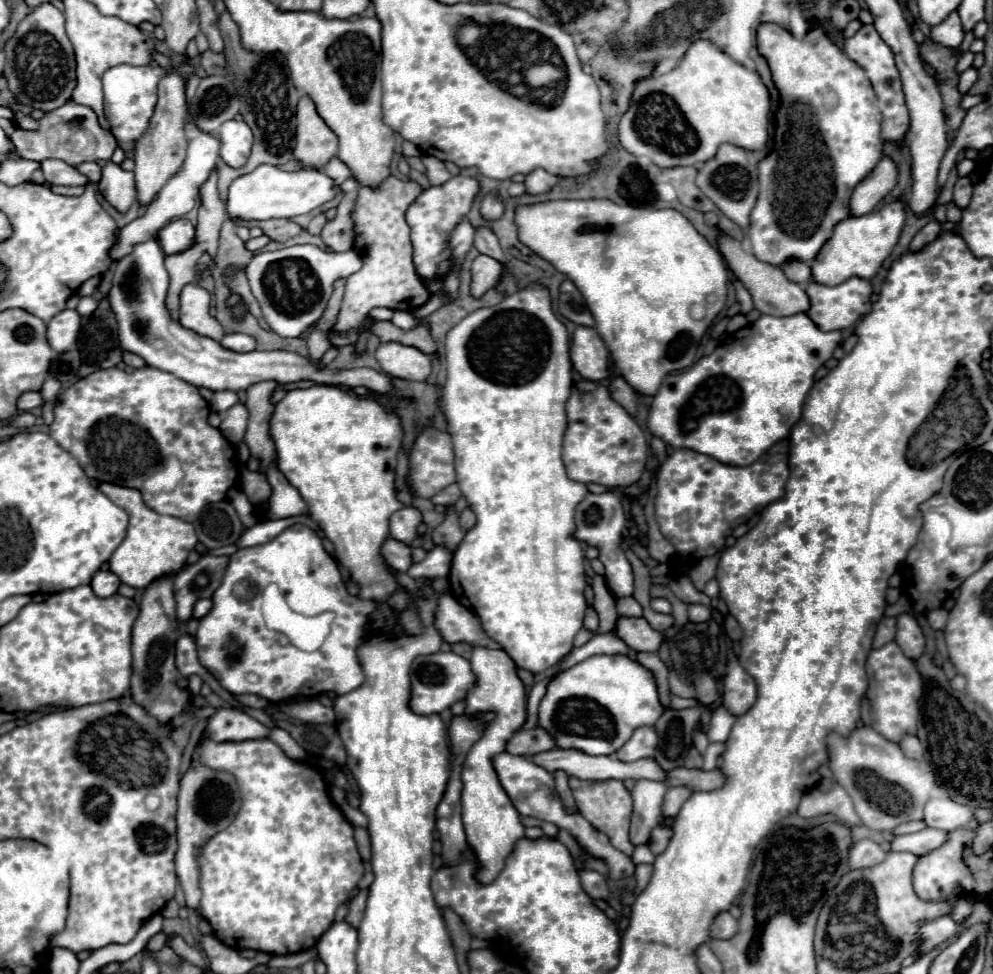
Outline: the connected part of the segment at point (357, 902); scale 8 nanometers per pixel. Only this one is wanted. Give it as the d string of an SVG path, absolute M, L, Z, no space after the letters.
M360 891L360 893L352 899L350 909L348 909L348 915L346 915L346 919L344 919L348 925L358 927L358 923L360 923L360 919L362 919L362 913L364 913L364 907L366 907L366 895L368 895L368 891Z

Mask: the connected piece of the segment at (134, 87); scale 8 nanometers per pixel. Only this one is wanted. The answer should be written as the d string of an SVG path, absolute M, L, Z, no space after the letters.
M116 65L102 75L104 83L104 115L110 123L110 133L116 137L118 147L126 153L128 159L134 159L136 143L148 129L148 121L154 113L158 101L158 83L166 77L168 71L164 67L134 67L134 65Z

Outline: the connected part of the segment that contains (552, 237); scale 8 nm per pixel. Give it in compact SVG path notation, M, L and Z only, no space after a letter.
M608 199L542 201L514 207L518 239L538 257L564 273L588 301L596 331L604 337L620 375L644 397L652 397L662 379L694 363L694 347L714 317L724 309L728 293L728 267L692 223L674 209L648 209L618 205Z

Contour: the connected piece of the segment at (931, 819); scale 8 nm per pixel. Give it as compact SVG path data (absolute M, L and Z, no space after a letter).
M950 797L930 799L924 805L922 821L926 823L926 827L944 829L944 831L952 831L952 829L958 829L958 827L970 827L970 829L976 827L974 809L960 805L960 803L952 801Z

